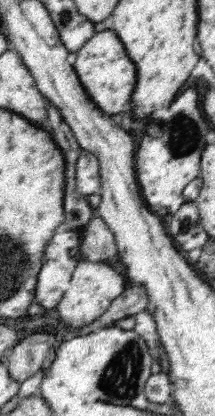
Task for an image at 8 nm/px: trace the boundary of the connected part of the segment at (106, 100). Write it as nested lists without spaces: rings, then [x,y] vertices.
[[[108,25],[97,29],[95,35],[76,52],[73,67],[80,85],[102,113],[114,116],[130,109],[130,94],[136,84],[136,67],[128,59],[124,43]]]

